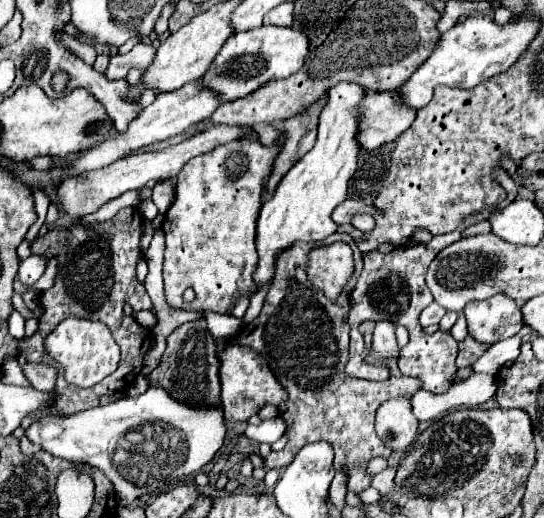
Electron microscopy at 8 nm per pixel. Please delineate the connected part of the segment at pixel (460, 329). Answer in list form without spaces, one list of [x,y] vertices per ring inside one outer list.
[[[462,312],[458,314],[458,320],[456,320],[454,328],[450,330],[450,334],[452,334],[456,340],[464,340],[464,338],[466,338],[468,328],[466,328],[466,318],[464,318],[464,314],[462,314]]]

